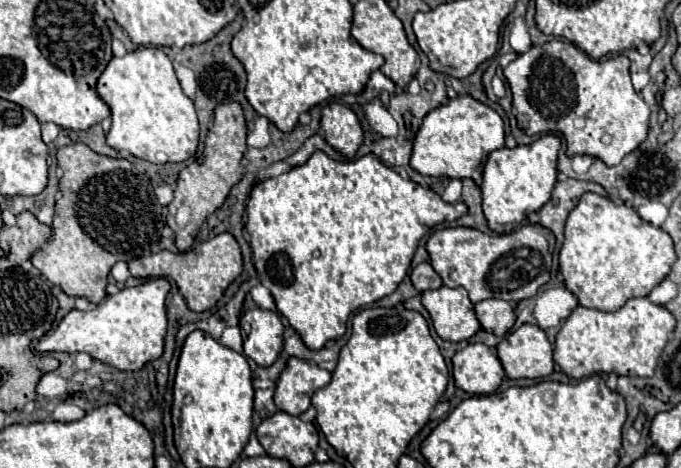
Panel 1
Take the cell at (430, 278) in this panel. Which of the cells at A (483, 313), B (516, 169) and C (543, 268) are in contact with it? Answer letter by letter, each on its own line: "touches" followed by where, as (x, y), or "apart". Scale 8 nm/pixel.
A: apart
B: apart
C: touches (436, 272)

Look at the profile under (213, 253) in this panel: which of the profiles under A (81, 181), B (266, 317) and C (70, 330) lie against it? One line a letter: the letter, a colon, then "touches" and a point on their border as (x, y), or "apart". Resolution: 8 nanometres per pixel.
A: touches (144, 256)
B: apart
C: touches (163, 277)

